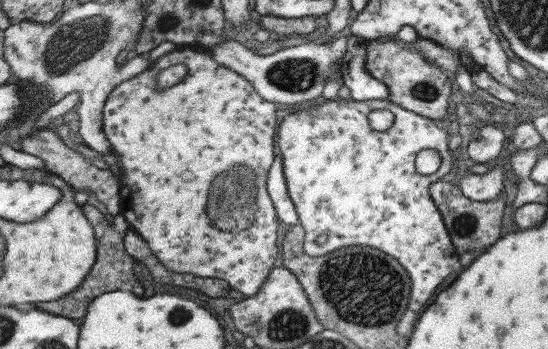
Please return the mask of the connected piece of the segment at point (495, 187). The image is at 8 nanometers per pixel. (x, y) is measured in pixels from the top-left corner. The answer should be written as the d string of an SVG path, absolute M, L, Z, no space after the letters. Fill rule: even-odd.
M508 151L499 153L497 163L492 171L484 174L468 174L460 178L458 187L462 194L474 201L492 201L502 193L502 168L508 161Z

